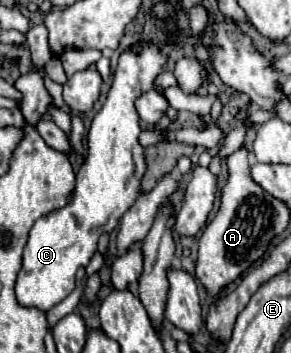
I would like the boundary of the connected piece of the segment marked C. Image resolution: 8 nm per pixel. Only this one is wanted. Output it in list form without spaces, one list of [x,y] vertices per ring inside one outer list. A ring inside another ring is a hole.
[[[140,44],[120,56],[114,84],[102,110],[92,120],[88,130],[88,156],[76,174],[74,198],[68,206],[48,212],[34,222],[24,262],[16,280],[16,300],[24,308],[48,312],[74,290],[74,276],[80,266],[86,266],[96,252],[102,232],[112,232],[122,214],[138,198],[140,178],[146,172],[144,148],[138,144],[140,122],[134,110],[134,100],[146,90],[154,90],[154,78],[162,72],[166,56],[150,44]]]

